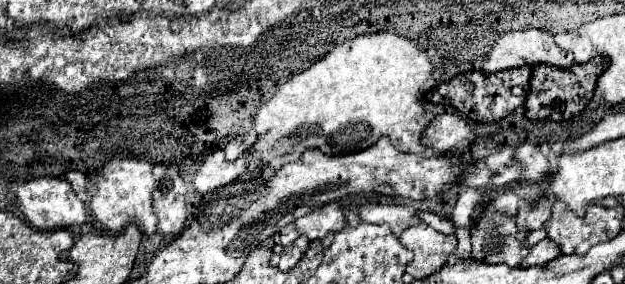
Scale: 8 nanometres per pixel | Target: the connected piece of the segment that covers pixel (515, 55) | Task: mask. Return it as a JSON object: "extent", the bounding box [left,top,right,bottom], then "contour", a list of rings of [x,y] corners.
{"extent":[481,28,573,74],"contour":[[[537,28],[513,30],[503,34],[493,44],[481,72],[493,74],[507,68],[535,64],[555,64],[555,68],[571,68],[573,56],[561,52],[553,42],[553,34],[549,32],[541,32]]]}

